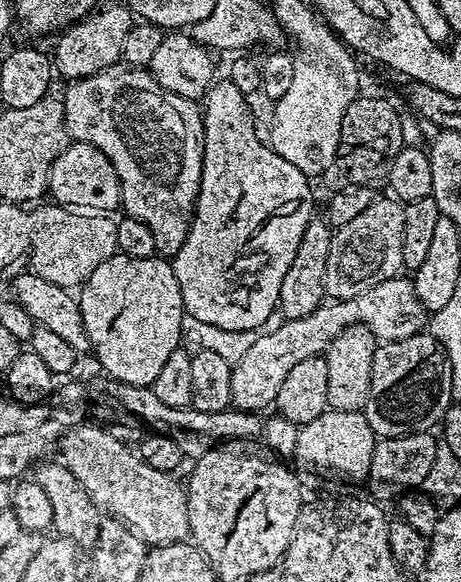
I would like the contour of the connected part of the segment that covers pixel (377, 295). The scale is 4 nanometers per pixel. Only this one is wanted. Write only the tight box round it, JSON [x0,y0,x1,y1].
[231,276,429,412]

